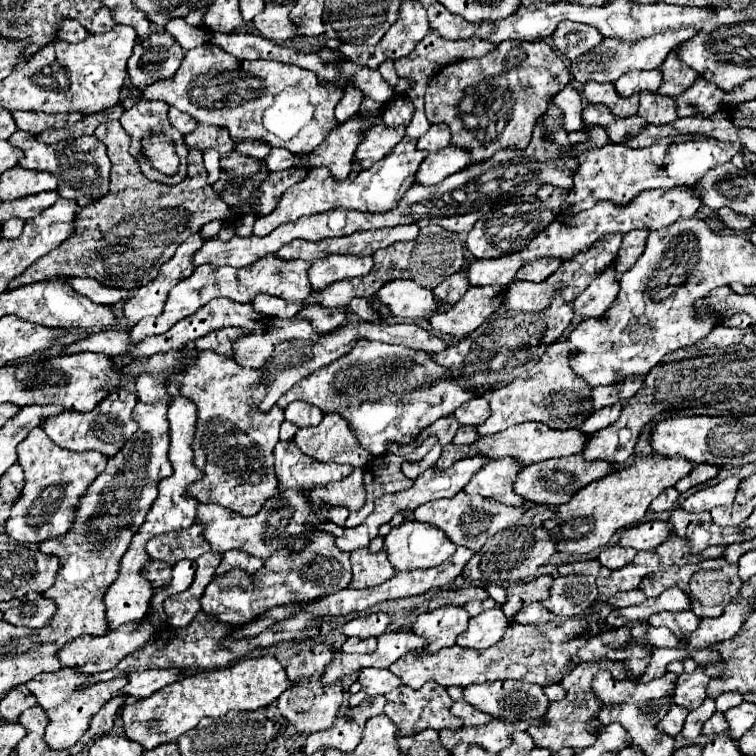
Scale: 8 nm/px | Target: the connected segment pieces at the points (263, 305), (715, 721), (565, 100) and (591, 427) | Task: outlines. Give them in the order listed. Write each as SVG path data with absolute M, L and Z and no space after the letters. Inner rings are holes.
M258 295L252 305L258 309L258 313L270 315L270 317L280 317L280 319L290 319L304 307L304 303L286 303L276 297L270 297L270 295Z
M714 713L706 723L704 723L704 729L702 733L704 735L714 735L714 733L726 733L728 731L728 725L726 725L726 719L722 713Z
M566 85L556 97L554 103L564 109L564 129L568 131L580 131L586 129L586 125L582 123L582 97L578 95L578 91L570 85Z
M616 403L616 405L612 405L612 407L604 407L604 409L594 411L594 413L584 421L584 425L580 427L580 431L582 431L584 435L592 435L592 433L596 433L598 429L604 429L606 425L612 425L612 423L618 419L620 409L622 409L622 405Z

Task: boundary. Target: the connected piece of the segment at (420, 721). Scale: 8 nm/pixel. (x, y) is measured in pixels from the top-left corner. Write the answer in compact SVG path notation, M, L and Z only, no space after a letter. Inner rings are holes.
M426 683L424 687L420 689L410 689L410 687L398 687L398 689L392 689L388 695L388 705L384 707L384 713L396 723L396 727L400 729L402 735L416 735L424 729L458 729L462 727L462 719L458 717L452 717L450 713L450 707L452 707L452 699L448 697L446 689L442 689L442 685L438 683Z

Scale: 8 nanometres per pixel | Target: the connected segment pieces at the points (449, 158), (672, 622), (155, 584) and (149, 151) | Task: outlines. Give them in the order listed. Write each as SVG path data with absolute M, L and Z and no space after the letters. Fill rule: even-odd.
M448 145L440 153L426 153L422 165L416 171L416 183L418 185L436 185L444 181L444 177L450 177L452 173L462 171L468 165L470 153L462 149L452 149Z
M662 611L662 613L654 613L654 617L650 617L648 621L654 627L668 627L678 639L690 637L690 633L700 623L700 619L692 611L678 611L678 613Z
M150 559L148 565L144 565L142 575L146 579L150 579L152 589L160 589L160 587L166 587L170 583L170 569L172 569L170 565L156 561L156 559Z
M158 133L158 135L148 135L142 139L140 145L140 153L150 161L150 165L164 173L164 175L176 175L178 173L178 165L180 165L180 157L176 155L174 143L170 135Z

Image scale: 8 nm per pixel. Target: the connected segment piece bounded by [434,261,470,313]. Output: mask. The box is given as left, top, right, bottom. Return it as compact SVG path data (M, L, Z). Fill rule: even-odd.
M468 261L464 263L462 271L458 271L456 275L452 275L448 281L440 283L436 289L434 289L434 299L440 303L440 309L438 313L444 313L448 311L454 303L460 301L460 297L468 291L468 281L466 281L466 267L468 267Z

